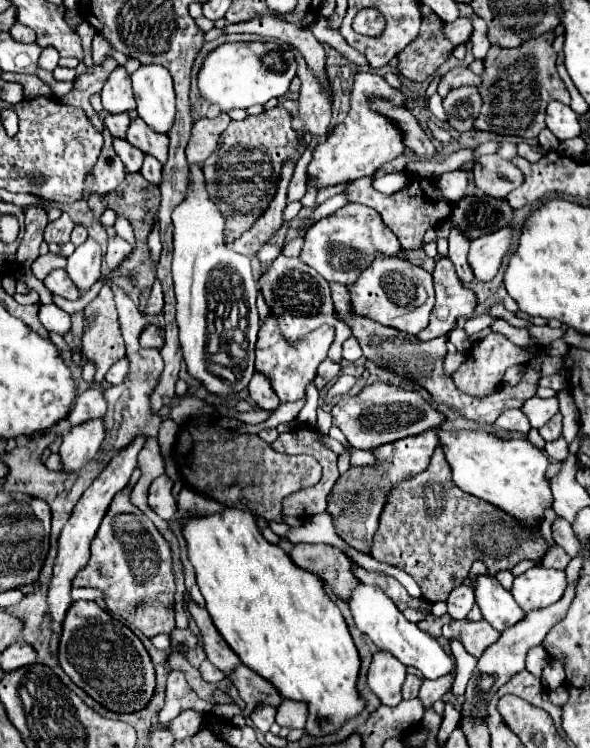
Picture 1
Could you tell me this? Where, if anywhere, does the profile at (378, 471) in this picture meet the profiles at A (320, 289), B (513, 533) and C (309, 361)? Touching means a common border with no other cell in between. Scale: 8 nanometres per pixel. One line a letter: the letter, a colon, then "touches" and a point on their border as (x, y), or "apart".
A: apart
B: touches (391, 488)
C: apart

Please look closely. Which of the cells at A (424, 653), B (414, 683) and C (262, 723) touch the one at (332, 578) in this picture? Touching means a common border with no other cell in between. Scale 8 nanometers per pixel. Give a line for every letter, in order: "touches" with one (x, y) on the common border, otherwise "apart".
A: touches (353, 592)
B: apart
C: apart

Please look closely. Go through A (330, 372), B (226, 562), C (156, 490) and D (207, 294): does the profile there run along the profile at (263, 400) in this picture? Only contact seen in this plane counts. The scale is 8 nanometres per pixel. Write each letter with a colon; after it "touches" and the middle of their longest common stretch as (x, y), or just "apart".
A: apart
B: apart
C: apart
D: touches (250, 379)

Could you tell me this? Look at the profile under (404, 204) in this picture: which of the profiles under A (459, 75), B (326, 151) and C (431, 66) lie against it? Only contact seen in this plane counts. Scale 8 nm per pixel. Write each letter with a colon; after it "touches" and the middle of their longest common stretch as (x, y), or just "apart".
A: apart
B: touches (361, 177)
C: apart

